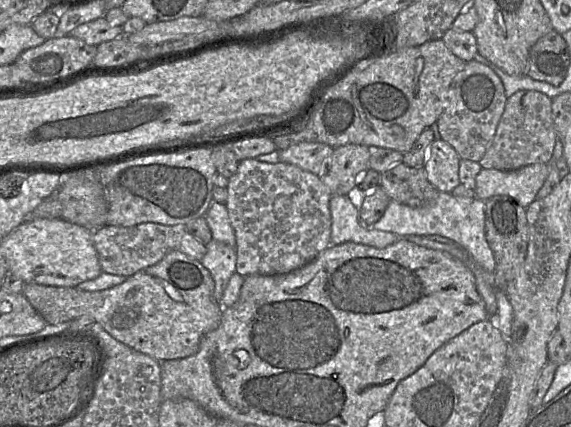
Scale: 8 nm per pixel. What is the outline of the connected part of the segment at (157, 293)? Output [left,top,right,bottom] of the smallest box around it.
[22,249,223,361]

